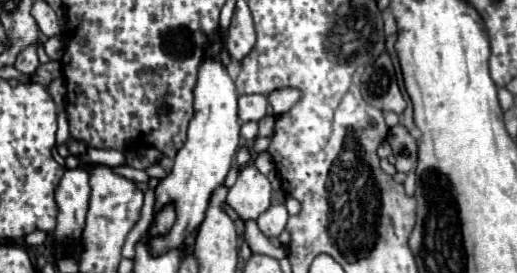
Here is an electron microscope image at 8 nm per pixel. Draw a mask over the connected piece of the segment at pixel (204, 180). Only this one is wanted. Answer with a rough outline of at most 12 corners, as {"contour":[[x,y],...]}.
{"contour":[[207,48],[195,116],[155,212],[175,206],[153,256],[181,248],[203,222],[213,190],[239,150],[237,90]]}

